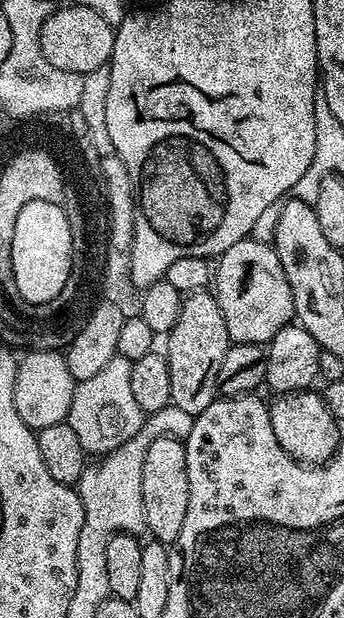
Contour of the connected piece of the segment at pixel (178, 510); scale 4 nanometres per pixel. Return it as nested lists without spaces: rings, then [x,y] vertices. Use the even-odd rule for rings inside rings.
[[[163,436],[148,447],[146,463],[142,466],[142,506],[146,506],[148,536],[151,539],[159,540],[161,544],[171,546],[182,530],[182,521],[186,519],[186,502],[190,502],[190,482],[186,482],[184,440],[175,440],[172,436]]]

